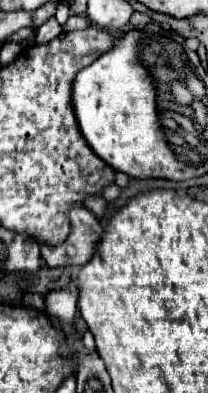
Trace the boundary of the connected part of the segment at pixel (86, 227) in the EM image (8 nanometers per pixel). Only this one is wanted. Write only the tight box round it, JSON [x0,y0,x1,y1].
[41,206,103,268]

